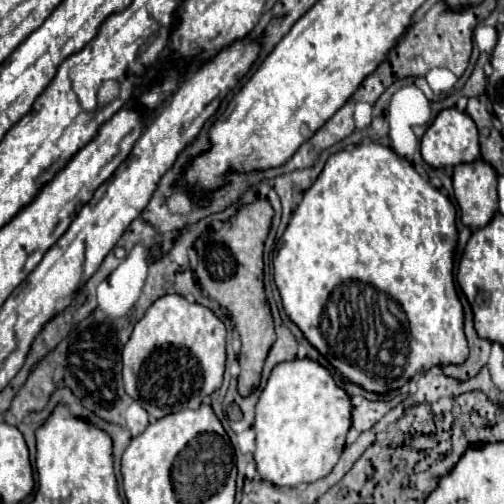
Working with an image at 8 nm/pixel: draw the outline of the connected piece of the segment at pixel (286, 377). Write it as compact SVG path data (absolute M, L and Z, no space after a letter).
M306 357L276 365L260 395L252 425L256 431L254 461L260 477L280 487L296 487L326 477L344 449L350 413L350 397L320 363Z

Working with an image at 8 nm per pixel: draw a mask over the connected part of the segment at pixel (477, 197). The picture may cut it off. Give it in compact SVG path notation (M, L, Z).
M482 159L458 165L452 173L454 195L460 205L462 223L470 229L480 229L498 213L498 175Z

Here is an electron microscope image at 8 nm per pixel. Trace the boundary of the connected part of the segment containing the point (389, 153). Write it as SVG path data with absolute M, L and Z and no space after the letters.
M362 143L350 151L338 151L330 155L324 171L316 183L304 193L298 209L292 213L290 225L282 235L282 245L274 257L274 281L282 297L282 305L292 323L300 327L304 337L320 351L320 355L342 375L344 381L360 385L370 393L390 393L406 385L414 375L424 373L432 367L442 365L462 365L468 359L468 345L464 337L464 307L458 299L454 285L454 249L458 243L456 231L456 209L438 189L422 179L418 171L402 157L398 157L390 147L382 143Z

